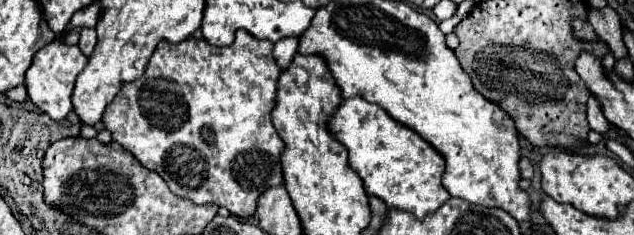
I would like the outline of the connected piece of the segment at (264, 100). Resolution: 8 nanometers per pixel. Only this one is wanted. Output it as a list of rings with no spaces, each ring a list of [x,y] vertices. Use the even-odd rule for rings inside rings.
[[[237,31],[235,33],[235,41],[229,47],[213,47],[209,43],[205,43],[205,39],[185,39],[177,45],[171,43],[159,43],[155,53],[149,59],[149,65],[143,73],[143,77],[139,77],[133,83],[125,83],[123,89],[119,91],[119,95],[109,103],[109,107],[103,113],[103,123],[105,127],[111,131],[113,141],[117,141],[119,145],[123,145],[125,149],[129,149],[141,163],[143,167],[159,173],[165,183],[169,185],[169,189],[185,199],[191,199],[197,205],[203,203],[215,203],[219,207],[227,207],[231,215],[239,217],[239,219],[247,219],[255,213],[257,209],[257,197],[265,187],[275,187],[275,185],[283,185],[283,175],[281,175],[281,161],[279,155],[283,151],[283,141],[277,135],[273,123],[271,123],[271,111],[275,107],[275,91],[277,91],[277,79],[281,75],[277,63],[273,63],[273,55],[271,55],[273,43],[271,41],[259,41],[253,39],[253,35],[249,35],[247,31]]]

